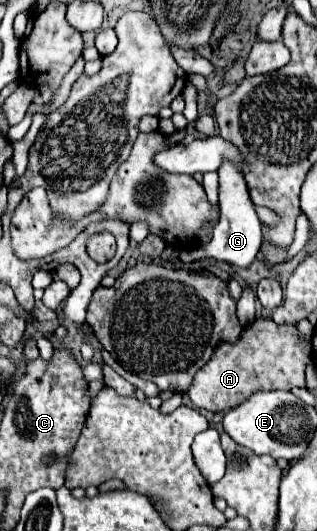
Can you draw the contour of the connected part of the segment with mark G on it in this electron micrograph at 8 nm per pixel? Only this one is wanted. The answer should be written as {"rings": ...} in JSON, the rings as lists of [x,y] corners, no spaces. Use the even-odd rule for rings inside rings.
{"rings":[[[223,161],[223,165],[219,167],[219,209],[221,209],[221,219],[213,229],[211,241],[201,245],[199,249],[183,249],[179,259],[183,263],[195,263],[205,257],[215,257],[215,259],[223,259],[237,267],[249,267],[255,255],[259,253],[259,247],[263,241],[261,221],[249,197],[245,177],[239,173],[239,169],[235,169],[235,165],[231,165],[231,161]]]}

